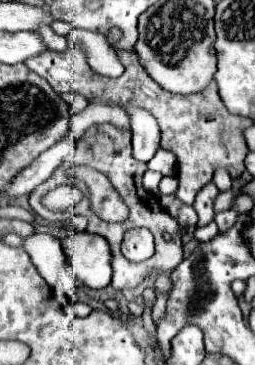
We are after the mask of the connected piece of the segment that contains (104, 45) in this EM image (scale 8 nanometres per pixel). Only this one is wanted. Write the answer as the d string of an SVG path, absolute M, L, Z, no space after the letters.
M72 29L68 37L74 43L82 41L86 45L88 63L90 63L92 71L96 71L98 75L120 77L124 73L124 65L120 63L120 57L108 45L108 39L104 39L104 35L92 33L92 31L84 31L84 29Z

